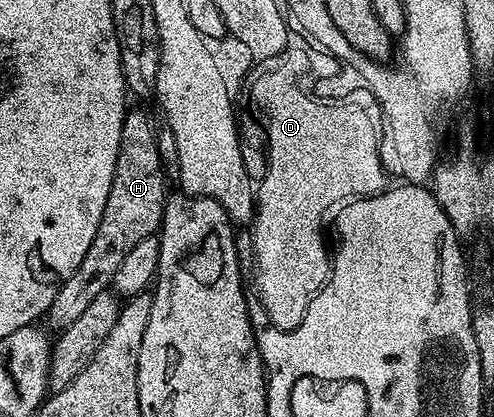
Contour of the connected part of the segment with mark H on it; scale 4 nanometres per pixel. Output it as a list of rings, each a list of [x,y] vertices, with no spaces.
[[[127,110],[126,120],[120,137],[120,153],[116,161],[116,173],[112,177],[112,189],[108,189],[108,205],[104,205],[104,217],[100,217],[100,229],[80,269],[68,277],[68,281],[58,290],[48,312],[48,320],[55,329],[72,325],[102,291],[114,282],[116,269],[120,261],[131,252],[132,247],[142,238],[153,236],[161,228],[162,215],[166,212],[166,175],[162,172],[162,155],[158,152],[158,139],[154,136],[154,127],[142,111]]]

